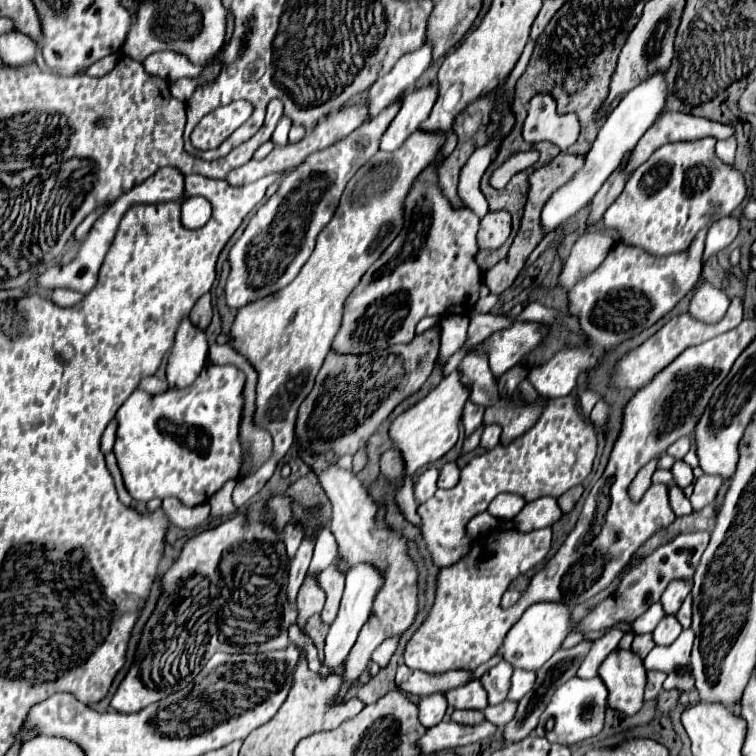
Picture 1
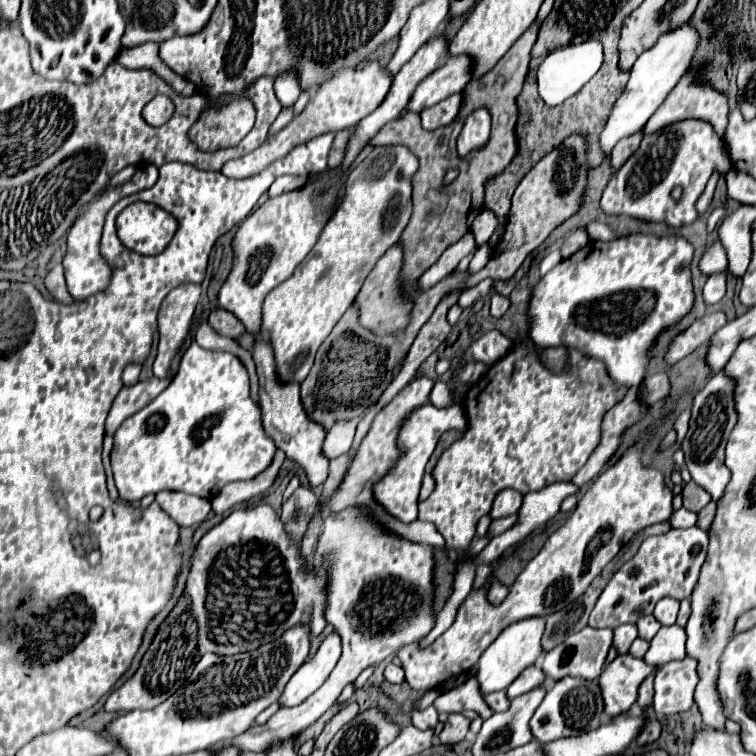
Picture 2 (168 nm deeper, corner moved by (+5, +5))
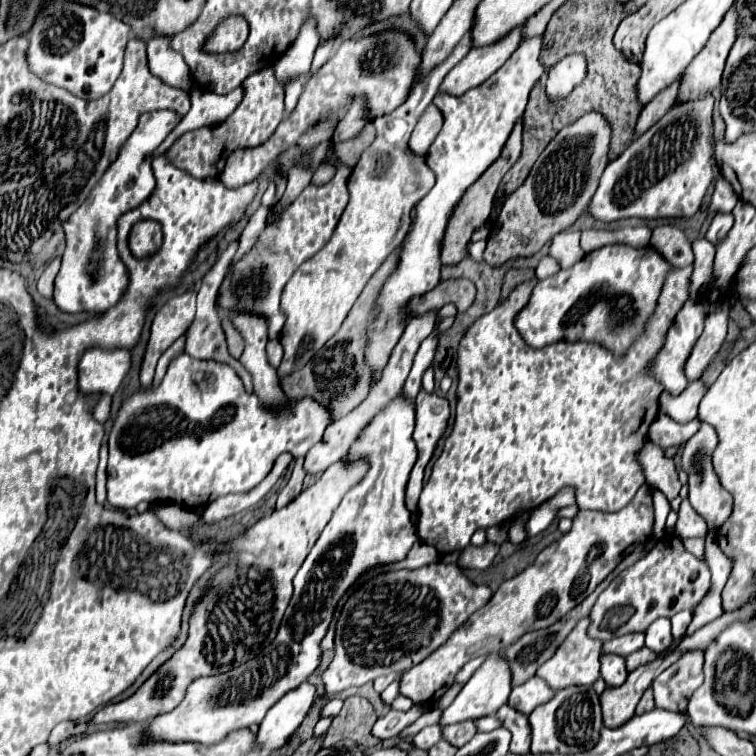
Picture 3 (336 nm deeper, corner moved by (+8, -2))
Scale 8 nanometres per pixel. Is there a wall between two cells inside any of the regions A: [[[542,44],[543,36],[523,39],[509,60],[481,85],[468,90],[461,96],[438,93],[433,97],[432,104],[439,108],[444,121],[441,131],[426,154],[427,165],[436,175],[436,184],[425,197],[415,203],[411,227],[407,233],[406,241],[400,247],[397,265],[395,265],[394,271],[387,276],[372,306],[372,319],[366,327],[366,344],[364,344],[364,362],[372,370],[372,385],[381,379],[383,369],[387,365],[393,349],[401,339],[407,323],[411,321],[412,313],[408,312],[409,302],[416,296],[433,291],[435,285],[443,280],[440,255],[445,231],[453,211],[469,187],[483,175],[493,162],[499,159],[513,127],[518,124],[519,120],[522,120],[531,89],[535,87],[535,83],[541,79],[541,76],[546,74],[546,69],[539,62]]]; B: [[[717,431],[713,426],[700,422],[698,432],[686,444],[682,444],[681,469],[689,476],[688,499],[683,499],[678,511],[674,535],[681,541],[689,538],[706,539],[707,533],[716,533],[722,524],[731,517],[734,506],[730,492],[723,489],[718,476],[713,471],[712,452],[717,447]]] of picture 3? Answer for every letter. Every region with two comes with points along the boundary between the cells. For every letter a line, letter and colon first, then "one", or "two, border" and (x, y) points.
A: one
B: two, border (688, 498), (690, 505), (704, 521), (709, 531)

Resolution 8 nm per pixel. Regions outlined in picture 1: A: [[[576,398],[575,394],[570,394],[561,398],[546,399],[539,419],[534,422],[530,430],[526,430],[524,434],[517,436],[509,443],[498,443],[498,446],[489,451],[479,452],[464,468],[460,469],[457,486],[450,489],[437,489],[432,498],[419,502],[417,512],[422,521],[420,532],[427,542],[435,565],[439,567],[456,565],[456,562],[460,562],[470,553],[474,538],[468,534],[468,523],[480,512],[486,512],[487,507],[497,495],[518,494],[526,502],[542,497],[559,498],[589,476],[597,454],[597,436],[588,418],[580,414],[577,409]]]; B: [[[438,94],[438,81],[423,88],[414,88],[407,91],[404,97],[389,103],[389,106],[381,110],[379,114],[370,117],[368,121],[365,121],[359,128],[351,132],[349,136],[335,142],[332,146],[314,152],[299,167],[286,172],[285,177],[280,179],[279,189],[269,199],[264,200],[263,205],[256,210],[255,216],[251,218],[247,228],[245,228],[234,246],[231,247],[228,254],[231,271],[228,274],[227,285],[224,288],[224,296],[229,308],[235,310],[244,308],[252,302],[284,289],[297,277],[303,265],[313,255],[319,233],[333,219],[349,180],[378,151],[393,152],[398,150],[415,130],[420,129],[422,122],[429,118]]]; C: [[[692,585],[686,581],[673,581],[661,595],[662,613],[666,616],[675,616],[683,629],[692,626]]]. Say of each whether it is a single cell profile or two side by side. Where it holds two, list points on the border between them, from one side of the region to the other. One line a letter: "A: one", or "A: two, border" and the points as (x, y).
A: one
B: two, border (401, 99), (398, 112), (378, 140), (379, 150)
C: two, border (688, 596), (680, 605), (673, 614)

